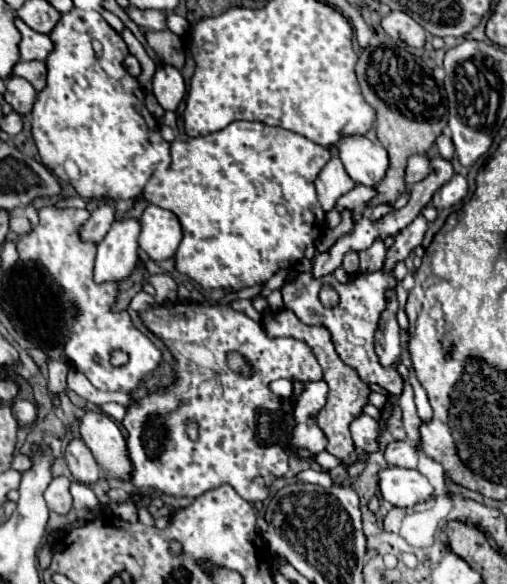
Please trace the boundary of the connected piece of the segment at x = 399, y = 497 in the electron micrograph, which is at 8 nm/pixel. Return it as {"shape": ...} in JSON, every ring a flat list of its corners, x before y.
{"shape":[[388,468,380,472,382,498,400,508,412,508,418,502,434,498,432,484,418,472,408,468]]}

